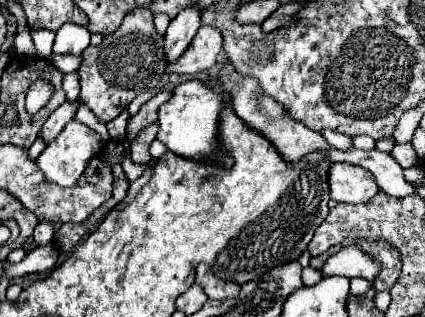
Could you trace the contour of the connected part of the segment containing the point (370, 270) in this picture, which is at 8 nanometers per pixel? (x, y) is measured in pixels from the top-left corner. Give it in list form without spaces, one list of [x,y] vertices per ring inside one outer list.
[[[348,245],[342,247],[336,255],[328,257],[326,263],[320,267],[322,277],[332,277],[332,275],[340,275],[340,277],[362,277],[366,281],[374,281],[376,273],[382,269],[382,265],[372,259],[366,251],[362,251],[358,245]]]

